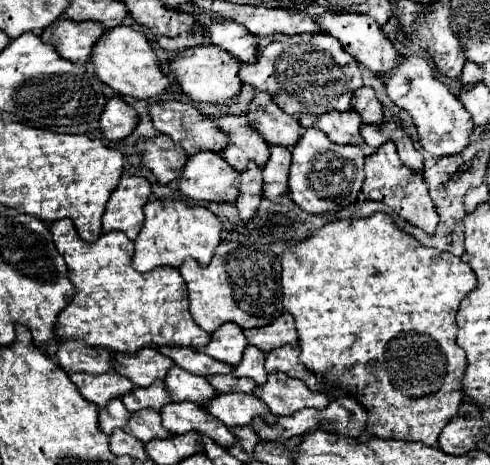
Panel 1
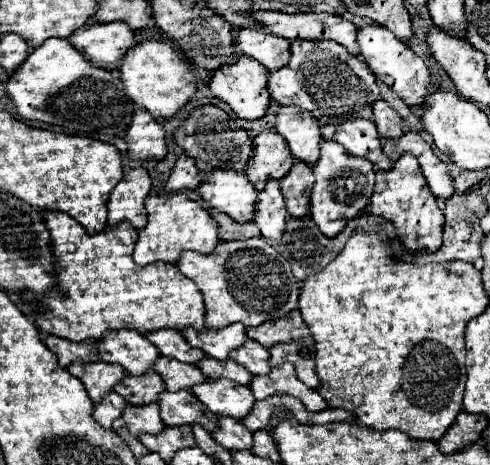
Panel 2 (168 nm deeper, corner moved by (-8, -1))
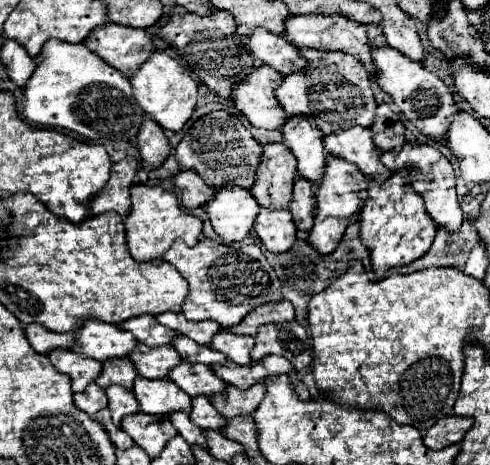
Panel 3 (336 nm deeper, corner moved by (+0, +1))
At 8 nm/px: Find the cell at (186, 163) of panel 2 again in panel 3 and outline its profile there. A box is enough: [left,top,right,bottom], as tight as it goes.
[172,170,214,208]

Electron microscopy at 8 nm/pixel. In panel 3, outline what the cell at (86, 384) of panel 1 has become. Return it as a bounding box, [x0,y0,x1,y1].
[48,350,102,392]

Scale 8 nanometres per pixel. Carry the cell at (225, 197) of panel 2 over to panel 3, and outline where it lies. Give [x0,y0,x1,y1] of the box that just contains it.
[204,186,260,244]

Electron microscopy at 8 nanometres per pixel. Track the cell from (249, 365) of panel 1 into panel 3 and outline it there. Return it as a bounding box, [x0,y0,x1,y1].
[210,330,254,364]

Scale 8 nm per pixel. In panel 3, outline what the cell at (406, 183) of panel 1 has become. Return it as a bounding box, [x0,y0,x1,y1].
[360,170,436,278]

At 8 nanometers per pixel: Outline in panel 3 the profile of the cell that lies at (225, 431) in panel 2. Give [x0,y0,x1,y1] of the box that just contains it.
[190,398,224,430]

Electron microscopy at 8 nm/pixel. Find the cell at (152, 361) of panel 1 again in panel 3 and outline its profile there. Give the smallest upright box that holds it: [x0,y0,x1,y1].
[70,320,136,362]

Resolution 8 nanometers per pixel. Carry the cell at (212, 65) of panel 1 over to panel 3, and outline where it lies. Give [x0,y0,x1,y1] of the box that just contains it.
[234,66,288,130]

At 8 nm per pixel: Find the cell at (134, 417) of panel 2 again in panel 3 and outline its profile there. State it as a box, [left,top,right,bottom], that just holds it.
[104,386,138,424]

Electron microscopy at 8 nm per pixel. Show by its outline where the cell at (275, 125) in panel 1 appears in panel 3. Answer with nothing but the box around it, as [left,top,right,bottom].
[282,116,328,182]

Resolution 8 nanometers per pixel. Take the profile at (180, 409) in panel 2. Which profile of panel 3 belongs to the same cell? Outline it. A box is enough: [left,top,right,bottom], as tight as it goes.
[132,376,192,416]

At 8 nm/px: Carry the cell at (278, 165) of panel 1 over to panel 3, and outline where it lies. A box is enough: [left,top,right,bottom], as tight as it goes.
[290,178,316,230]

